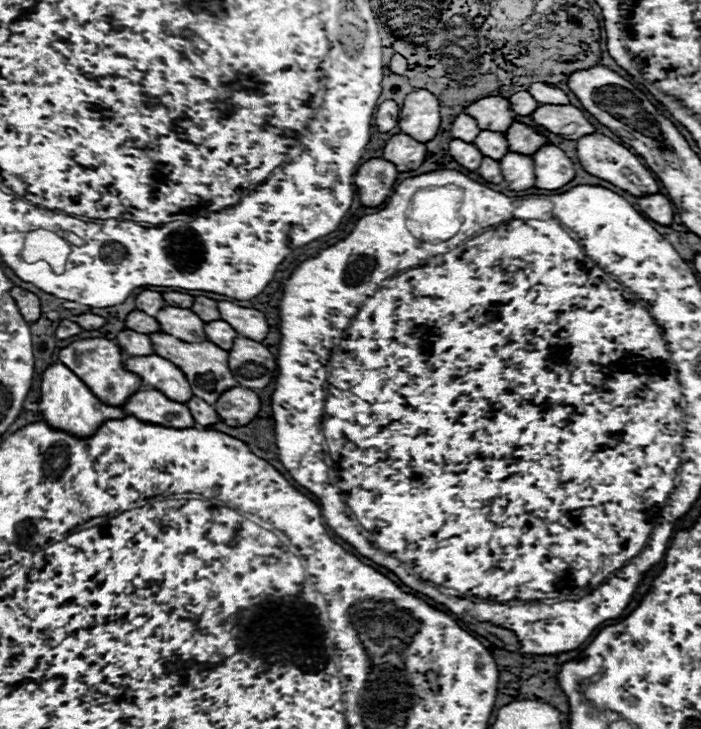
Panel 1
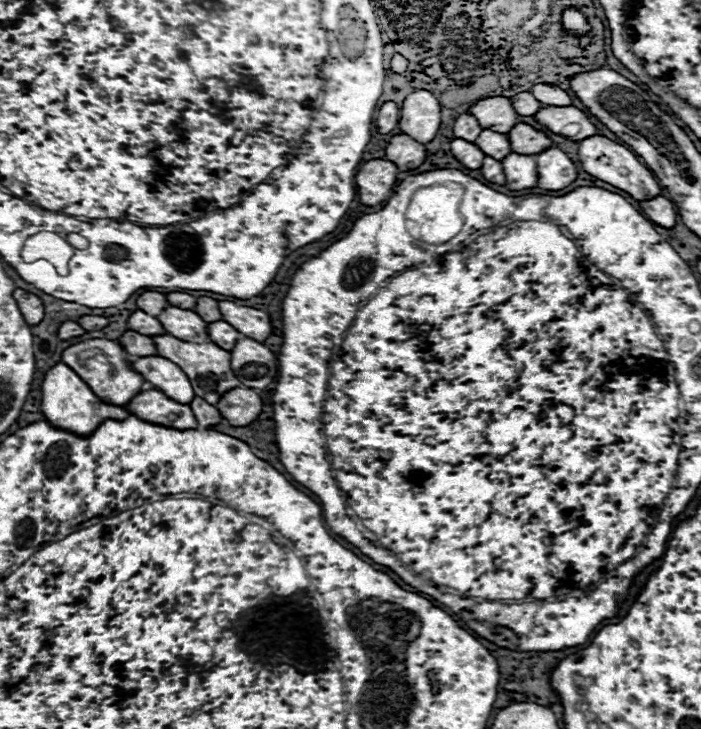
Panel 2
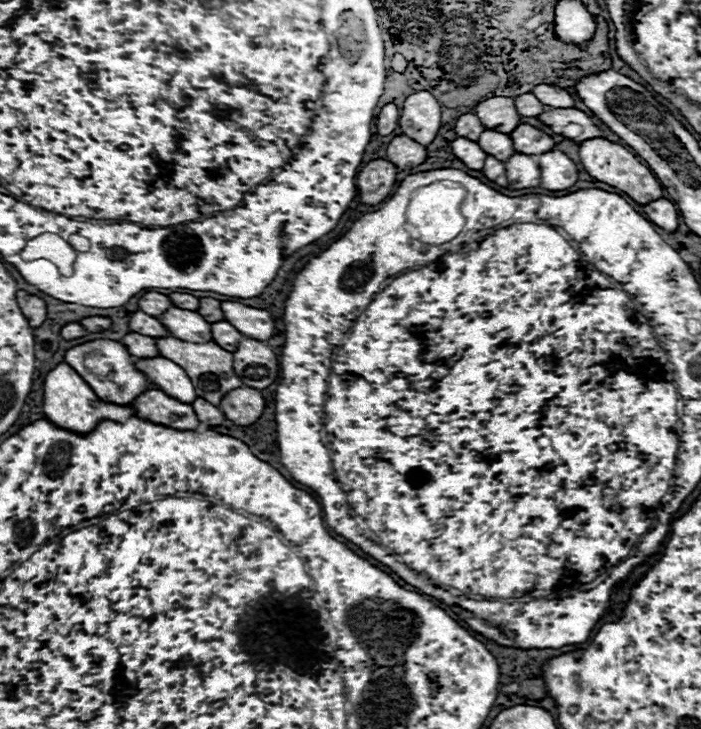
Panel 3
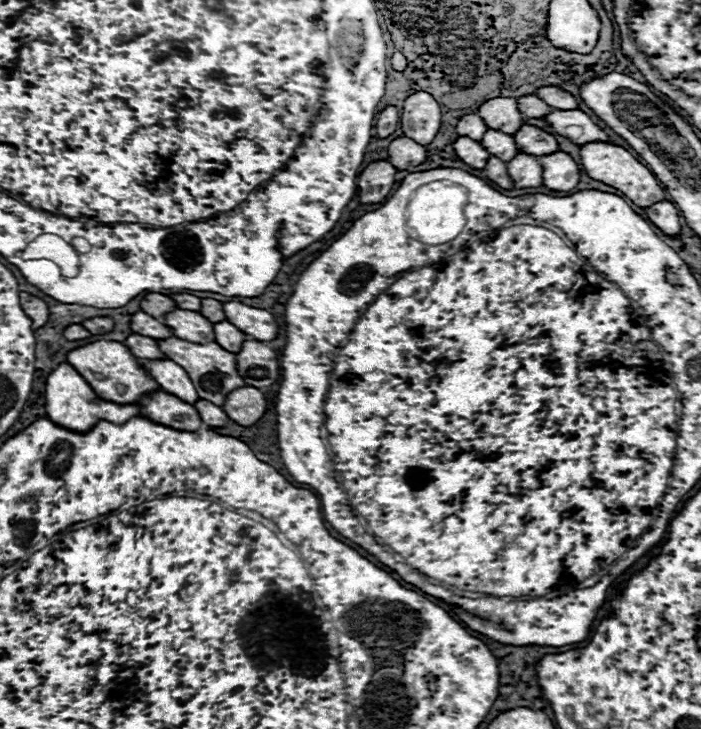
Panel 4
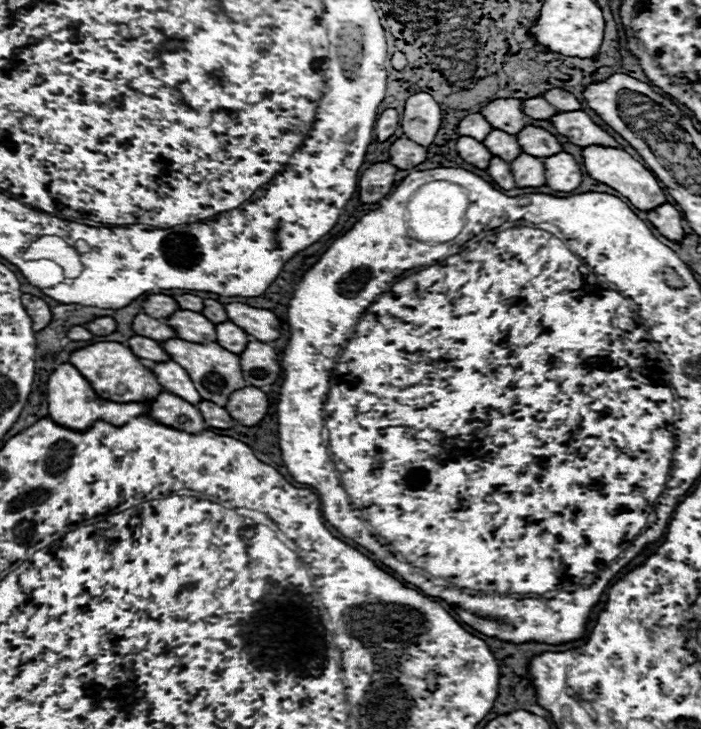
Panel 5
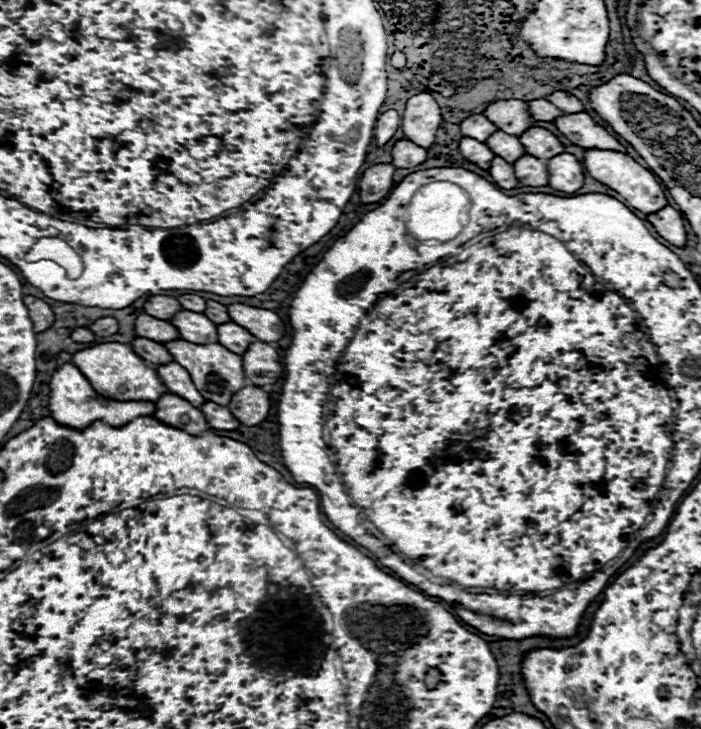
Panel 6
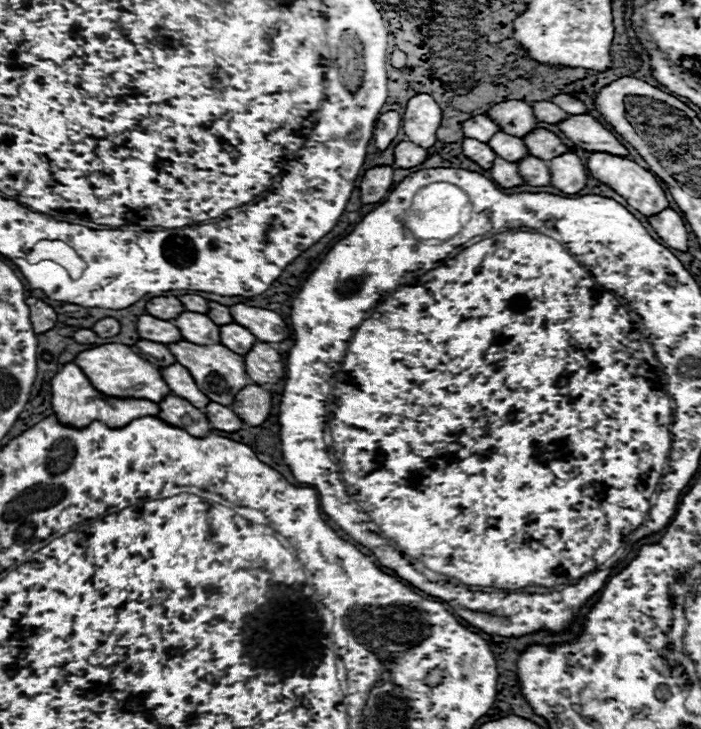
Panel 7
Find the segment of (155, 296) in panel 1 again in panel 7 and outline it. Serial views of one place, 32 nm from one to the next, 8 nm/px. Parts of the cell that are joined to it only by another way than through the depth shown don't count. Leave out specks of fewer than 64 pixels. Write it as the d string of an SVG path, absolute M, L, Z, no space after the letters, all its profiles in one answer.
M158 296L158 298L152 298L148 304L146 304L146 312L150 316L156 316L156 318L162 318L162 320L174 320L178 314L182 314L184 306L178 298L170 296L170 298L164 298L164 296Z

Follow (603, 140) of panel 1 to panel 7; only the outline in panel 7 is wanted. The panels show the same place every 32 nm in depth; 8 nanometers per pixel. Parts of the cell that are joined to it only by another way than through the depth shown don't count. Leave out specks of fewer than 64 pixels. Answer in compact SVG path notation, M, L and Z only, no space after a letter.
M592 152L586 166L588 166L588 170L594 178L598 178L600 182L604 182L612 190L616 190L622 198L626 198L626 202L634 210L638 210L644 216L654 216L656 212L662 212L664 208L670 206L670 202L666 198L666 192L658 184L656 176L650 170L644 170L642 166L638 166L636 162L632 162L628 158L618 158L618 156L610 156L610 154L602 154L602 152Z

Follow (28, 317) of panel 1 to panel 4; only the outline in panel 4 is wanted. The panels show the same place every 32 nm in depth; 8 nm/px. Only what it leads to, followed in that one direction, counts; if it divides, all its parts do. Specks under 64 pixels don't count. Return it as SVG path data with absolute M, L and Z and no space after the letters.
M20 292L20 300L22 300L22 308L26 308L26 316L30 316L30 320L34 324L34 330L42 328L50 316L46 302L32 294L26 294L26 292Z

